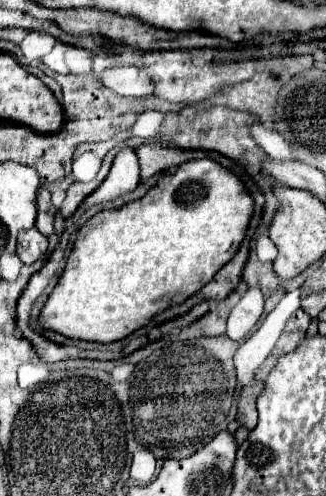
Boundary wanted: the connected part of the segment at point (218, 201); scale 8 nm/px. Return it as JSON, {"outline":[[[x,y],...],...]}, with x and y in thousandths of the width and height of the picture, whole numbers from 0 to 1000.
{"outline":[[[598,321],[598,325],[580,325],[580,329],[555,333],[537,349],[500,353],[488,361],[488,369],[475,377],[463,377],[445,397],[433,397],[420,405],[402,405],[402,409],[377,413],[371,421],[310,425],[291,438],[279,438],[242,462],[230,494],[224,494],[224,506],[218,506],[218,514],[206,522],[206,534],[199,534],[199,542],[193,542],[175,575],[169,575],[169,583],[156,587],[150,603],[132,615],[132,627],[120,635],[120,655],[138,659],[138,663],[150,663],[150,667],[163,667],[163,671],[181,671],[181,675],[193,675],[206,683],[248,683],[248,688],[285,688],[285,692],[347,692],[347,688],[383,683],[390,675],[402,675],[426,659],[451,655],[451,647],[469,635],[482,635],[488,627],[561,611],[580,595],[592,595],[598,587],[610,587],[617,579],[629,579],[641,571],[641,563],[653,563],[653,554],[721,514],[733,490],[752,478],[770,429],[776,429],[776,401],[758,393],[745,369],[715,349],[702,349],[696,341],[684,341],[672,329],[660,329],[653,321]]]}

